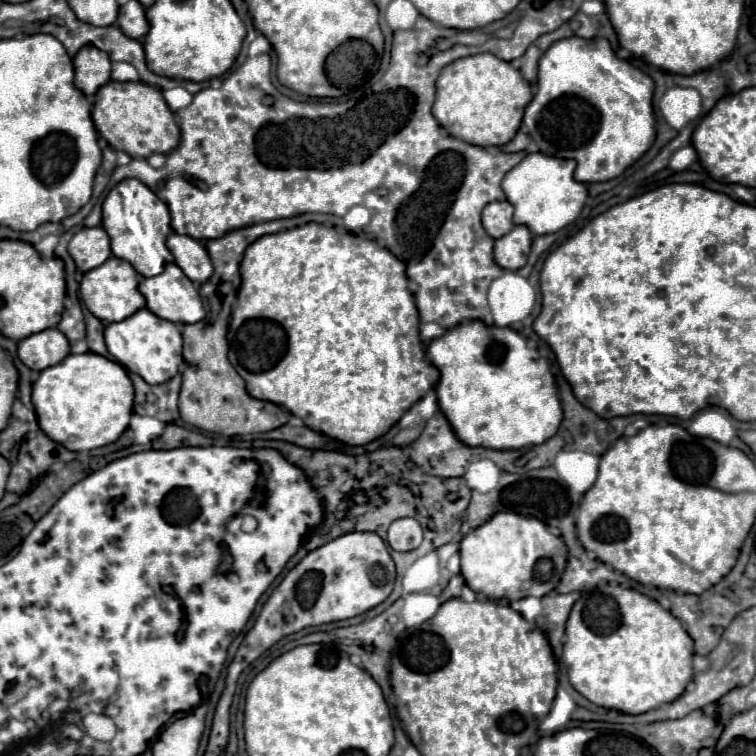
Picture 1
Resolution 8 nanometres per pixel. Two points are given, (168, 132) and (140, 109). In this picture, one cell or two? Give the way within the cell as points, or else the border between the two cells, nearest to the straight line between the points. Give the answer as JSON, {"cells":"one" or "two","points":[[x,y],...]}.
{"cells":"one","points":[[165,134],[155,116]]}

